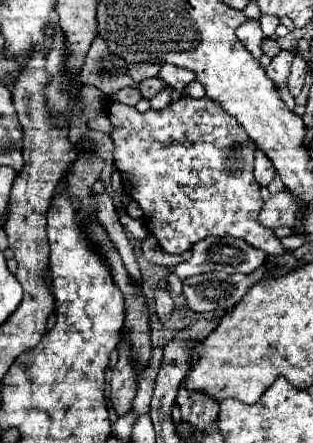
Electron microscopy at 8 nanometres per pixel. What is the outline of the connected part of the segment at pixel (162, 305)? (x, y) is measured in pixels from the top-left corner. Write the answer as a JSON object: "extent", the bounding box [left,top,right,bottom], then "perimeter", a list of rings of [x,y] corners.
{"extent":[155,287,173,321],"perimeter":[[[155,287],[155,313],[161,321],[167,321],[171,317],[171,311],[173,311],[173,299],[171,299],[171,293],[163,287]]]}

